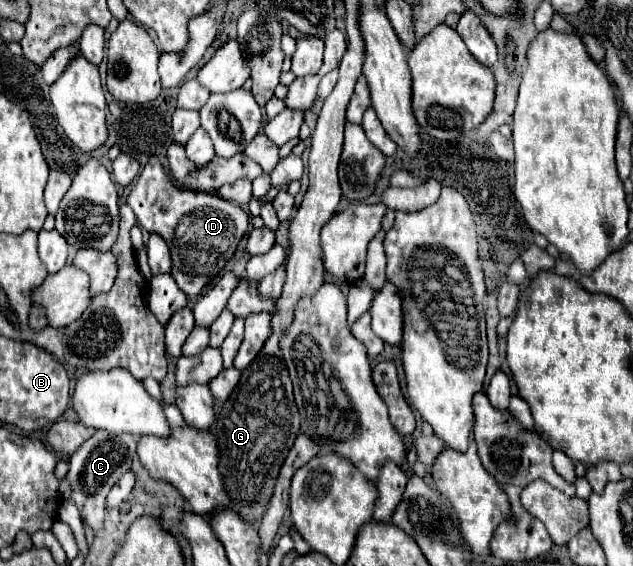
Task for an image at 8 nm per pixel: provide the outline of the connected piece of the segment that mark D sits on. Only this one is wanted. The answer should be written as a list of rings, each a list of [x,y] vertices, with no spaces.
[[[151,157],[149,163],[145,165],[143,173],[139,175],[131,195],[127,197],[127,203],[131,205],[131,209],[137,215],[139,225],[149,231],[149,233],[159,233],[171,251],[171,259],[173,259],[173,267],[171,267],[171,275],[175,277],[179,289],[183,289],[189,297],[199,295],[217,275],[219,271],[225,267],[225,263],[233,257],[239,241],[245,237],[247,229],[249,229],[249,215],[243,207],[231,203],[231,201],[221,201],[219,197],[205,193],[205,191],[193,191],[193,189],[179,189],[175,187],[169,177],[163,171],[163,165],[159,163],[157,157]]]

